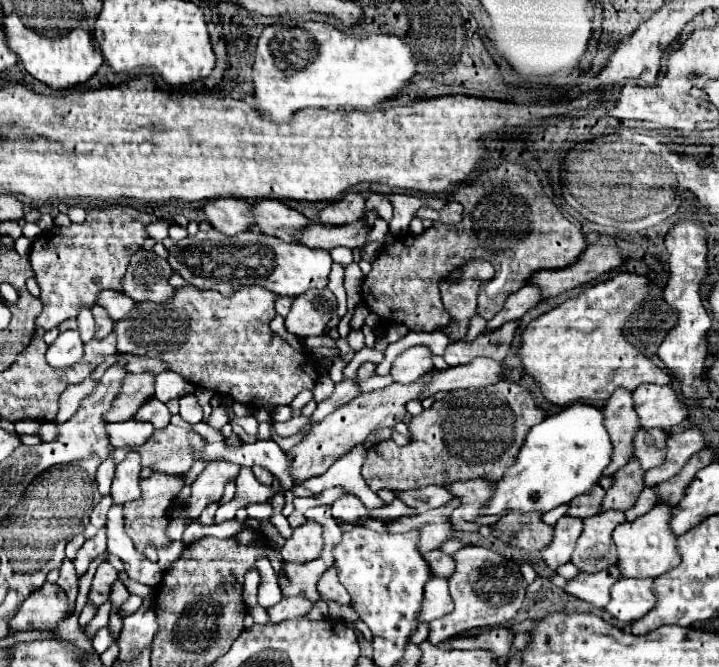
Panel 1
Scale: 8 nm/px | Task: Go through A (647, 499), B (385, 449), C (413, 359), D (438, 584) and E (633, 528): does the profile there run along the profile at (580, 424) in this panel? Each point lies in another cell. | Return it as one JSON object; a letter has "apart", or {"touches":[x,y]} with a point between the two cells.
{"A":"apart","B":{"touches":[521,446]},"C":"apart","D":"apart","E":"apart"}

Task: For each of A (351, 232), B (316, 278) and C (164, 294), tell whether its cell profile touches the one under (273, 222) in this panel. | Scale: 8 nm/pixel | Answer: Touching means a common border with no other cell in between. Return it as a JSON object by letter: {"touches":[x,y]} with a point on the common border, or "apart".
{"A":{"touches":[302,231]},"B":{"touches":[279,238]},"C":"apart"}

